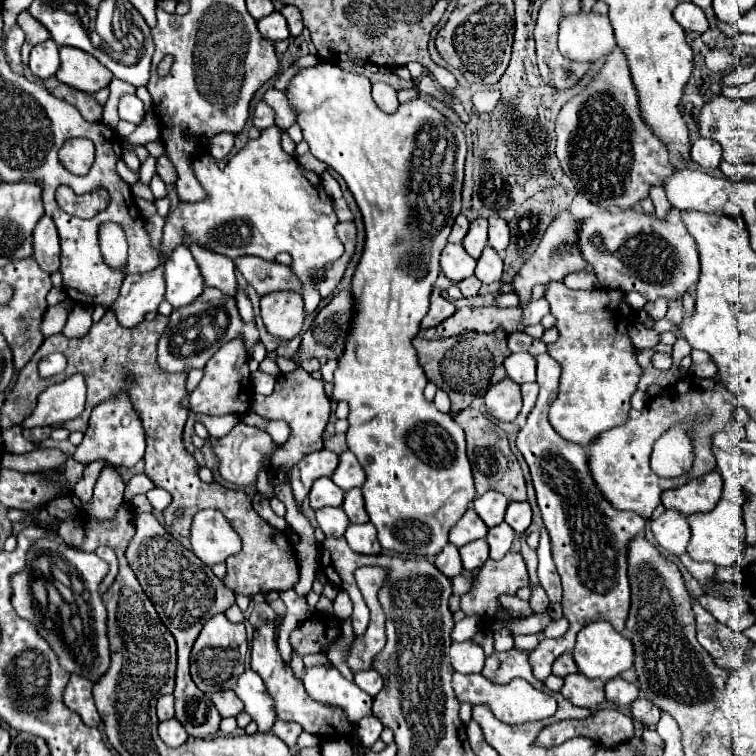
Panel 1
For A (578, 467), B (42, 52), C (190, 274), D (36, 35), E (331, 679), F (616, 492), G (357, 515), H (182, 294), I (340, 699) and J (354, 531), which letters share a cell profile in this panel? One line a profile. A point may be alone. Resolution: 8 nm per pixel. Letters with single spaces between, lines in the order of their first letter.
A
B
C H
D
E I
F
G
J

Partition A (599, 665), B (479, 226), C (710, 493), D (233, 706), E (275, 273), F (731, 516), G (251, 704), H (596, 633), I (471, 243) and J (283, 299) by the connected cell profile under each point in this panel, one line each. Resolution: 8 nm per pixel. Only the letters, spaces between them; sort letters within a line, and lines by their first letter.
A H
B I
C
D
E
F
G
J

